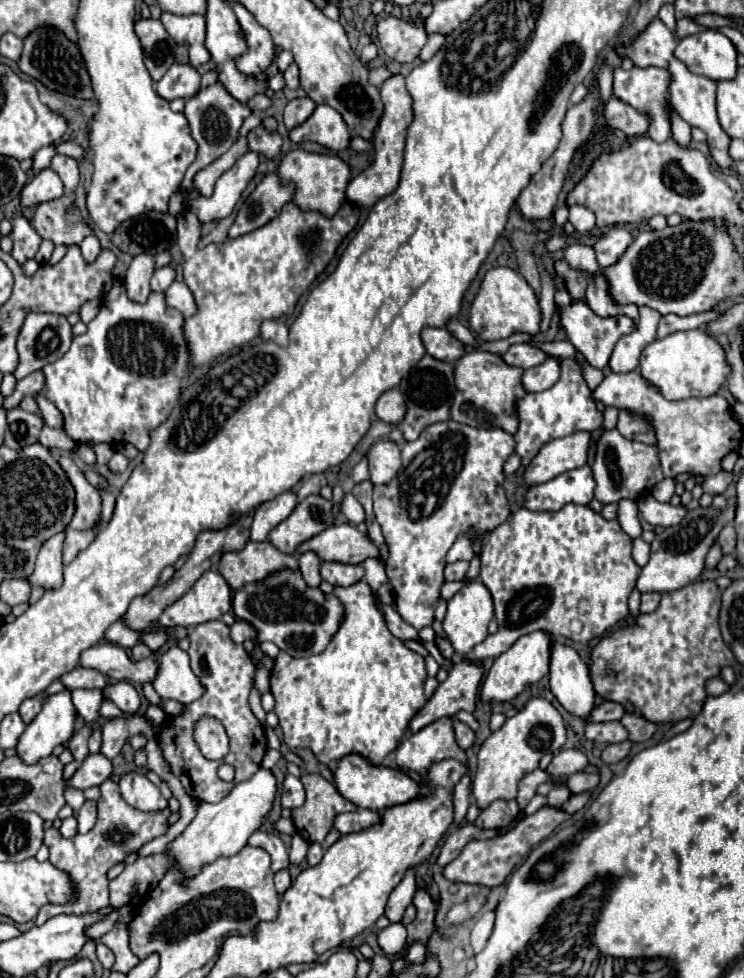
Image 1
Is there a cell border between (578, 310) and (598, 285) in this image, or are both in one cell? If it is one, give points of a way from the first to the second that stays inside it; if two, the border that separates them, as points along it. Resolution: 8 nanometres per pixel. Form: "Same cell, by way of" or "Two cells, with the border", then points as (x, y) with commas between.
Two cells, with the border (585, 299), (598, 316), (626, 315), (633, 318), (637, 323)

